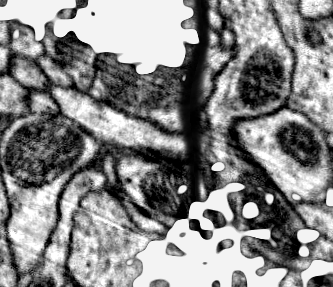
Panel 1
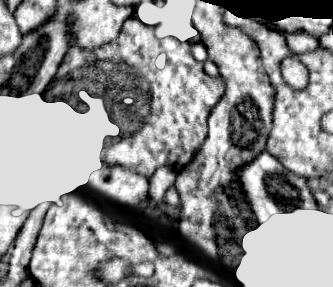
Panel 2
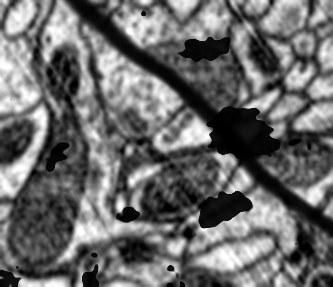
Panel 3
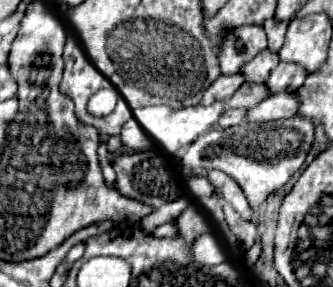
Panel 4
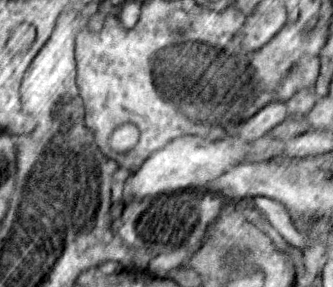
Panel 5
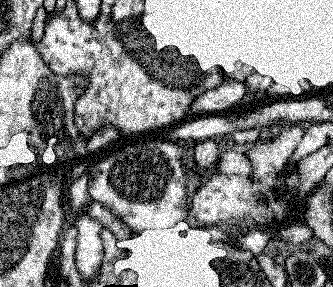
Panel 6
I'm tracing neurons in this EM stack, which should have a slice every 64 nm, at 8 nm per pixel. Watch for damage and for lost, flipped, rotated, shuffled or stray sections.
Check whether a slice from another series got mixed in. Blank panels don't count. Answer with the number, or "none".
none

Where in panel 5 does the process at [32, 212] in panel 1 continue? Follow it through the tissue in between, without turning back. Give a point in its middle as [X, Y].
[306, 185]

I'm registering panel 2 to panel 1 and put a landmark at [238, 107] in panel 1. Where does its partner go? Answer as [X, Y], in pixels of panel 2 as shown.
[226, 144]

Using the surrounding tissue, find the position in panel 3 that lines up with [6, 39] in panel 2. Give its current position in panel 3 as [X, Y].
[279, 19]

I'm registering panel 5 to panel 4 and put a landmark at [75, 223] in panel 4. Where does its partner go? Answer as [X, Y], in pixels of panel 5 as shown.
[86, 262]

